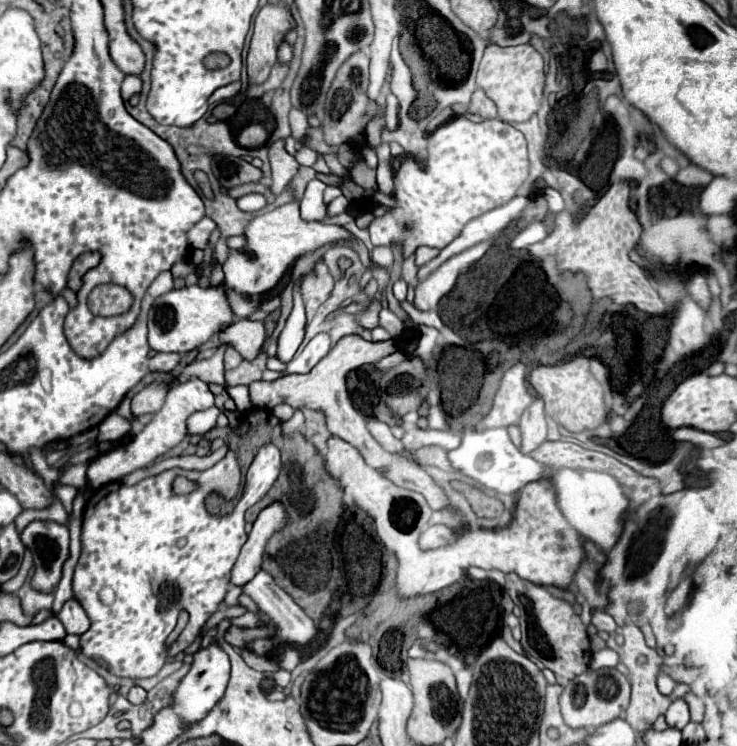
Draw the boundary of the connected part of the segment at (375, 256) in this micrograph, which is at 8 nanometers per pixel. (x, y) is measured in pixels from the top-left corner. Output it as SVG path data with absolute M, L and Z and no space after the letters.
M374 247L372 249L372 261L384 269L390 269L392 267L392 249L390 247Z

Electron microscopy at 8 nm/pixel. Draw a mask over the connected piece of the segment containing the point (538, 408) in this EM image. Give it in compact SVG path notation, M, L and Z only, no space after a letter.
M536 397L530 407L524 411L520 419L520 431L522 431L522 451L530 453L540 443L546 441L546 413L544 413L544 401Z

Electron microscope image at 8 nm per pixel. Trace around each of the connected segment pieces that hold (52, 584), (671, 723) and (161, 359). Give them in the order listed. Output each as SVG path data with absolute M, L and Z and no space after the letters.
M34 521L22 531L22 543L34 557L34 575L30 579L32 589L52 593L58 587L62 567L70 557L68 527L54 521Z
M676 699L668 711L666 711L666 723L668 727L674 727L674 729L682 729L688 721L690 721L690 713L688 713L688 705L684 699Z
M156 353L150 359L150 371L172 371L180 363L178 353Z

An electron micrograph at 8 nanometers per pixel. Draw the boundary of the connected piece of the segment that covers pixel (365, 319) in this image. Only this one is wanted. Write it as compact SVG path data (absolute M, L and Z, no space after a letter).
M374 299L374 301L368 301L366 309L364 309L360 315L356 315L356 323L358 323L362 329L372 331L374 327L380 325L380 323L378 323L380 309L382 309L382 303L380 303L380 301L376 301L376 299Z

